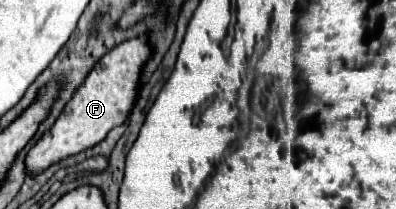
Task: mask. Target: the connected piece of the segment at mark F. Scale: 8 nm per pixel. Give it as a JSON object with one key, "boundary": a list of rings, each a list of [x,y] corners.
{"boundary":[[[134,38],[128,40],[114,50],[110,50],[94,68],[90,70],[90,76],[82,82],[82,88],[74,92],[62,114],[56,118],[50,130],[42,134],[42,138],[32,146],[32,150],[26,156],[26,174],[38,176],[52,164],[58,164],[60,160],[68,156],[76,156],[98,142],[106,138],[106,134],[114,128],[124,124],[128,112],[132,110],[134,96],[136,96],[136,84],[140,76],[142,64],[150,58],[150,48],[146,44],[146,38]]]}

